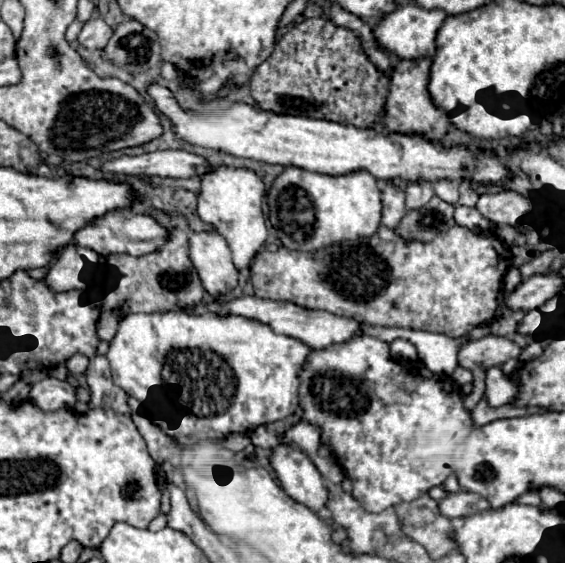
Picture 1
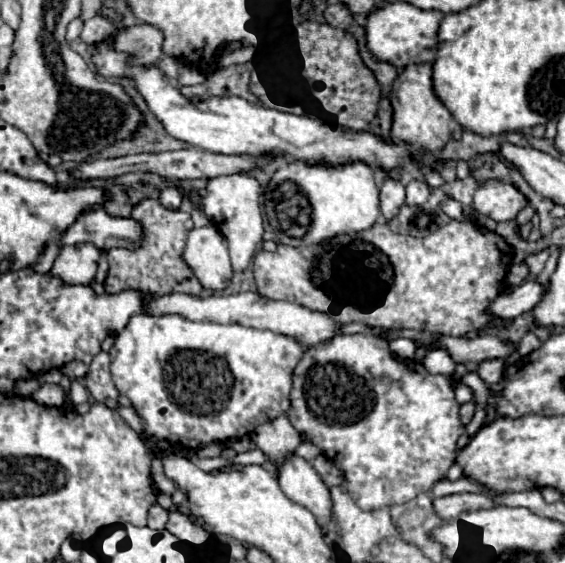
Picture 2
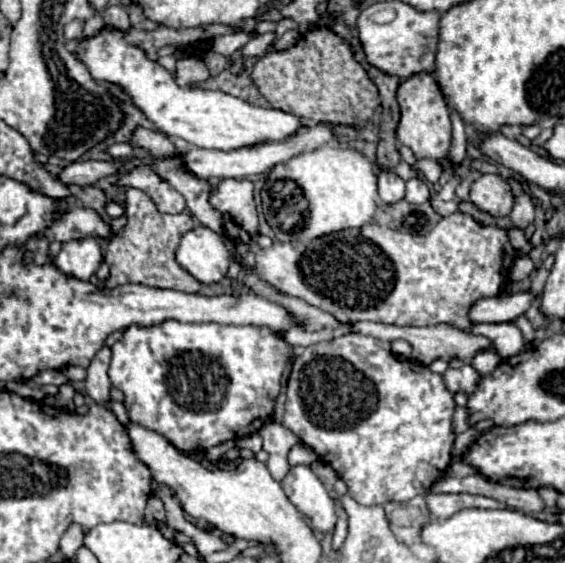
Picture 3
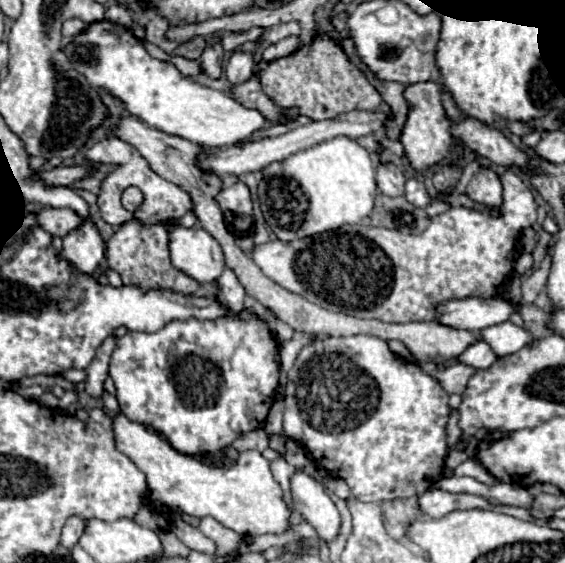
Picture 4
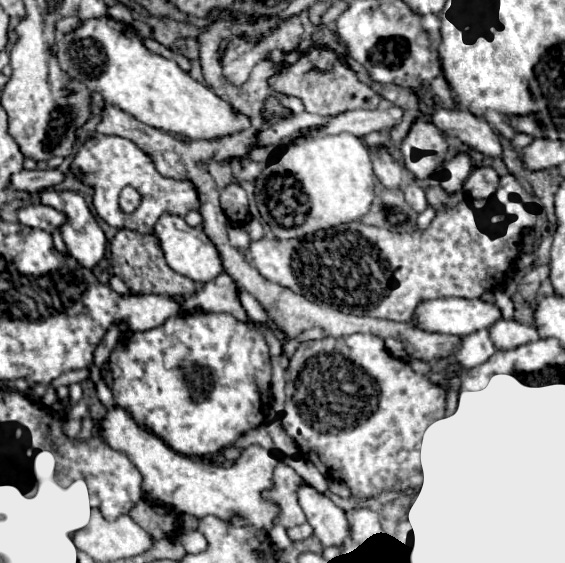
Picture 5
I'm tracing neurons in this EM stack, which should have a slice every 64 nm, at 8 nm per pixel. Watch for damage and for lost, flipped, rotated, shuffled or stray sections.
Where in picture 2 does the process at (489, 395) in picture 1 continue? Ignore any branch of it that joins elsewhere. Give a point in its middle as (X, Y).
(490, 371)

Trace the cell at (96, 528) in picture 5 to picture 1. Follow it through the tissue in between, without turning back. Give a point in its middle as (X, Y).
(166, 558)

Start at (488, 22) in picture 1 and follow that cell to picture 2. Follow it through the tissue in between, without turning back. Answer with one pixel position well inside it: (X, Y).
(518, 59)

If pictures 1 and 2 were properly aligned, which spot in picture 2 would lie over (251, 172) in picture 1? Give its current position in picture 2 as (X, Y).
(251, 172)

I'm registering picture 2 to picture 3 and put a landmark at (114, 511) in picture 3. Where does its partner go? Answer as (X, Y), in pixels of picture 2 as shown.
(114, 511)

